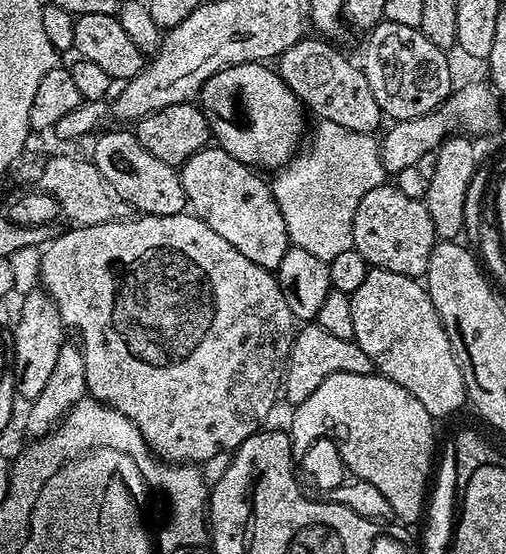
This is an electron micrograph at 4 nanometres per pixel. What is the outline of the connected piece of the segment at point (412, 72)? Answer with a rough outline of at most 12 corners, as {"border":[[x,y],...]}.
{"border":[[382,20],[363,68],[393,121],[437,109],[455,88],[438,42]]}

